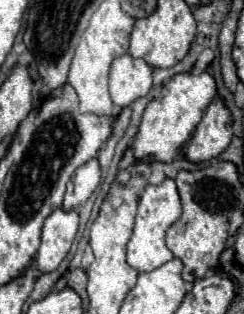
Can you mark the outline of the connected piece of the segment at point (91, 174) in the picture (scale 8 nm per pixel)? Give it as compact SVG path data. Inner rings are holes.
M90 160L90 162L86 162L84 166L80 166L80 168L72 174L72 178L70 178L70 182L68 182L68 190L66 190L62 208L64 208L66 212L78 208L80 204L84 204L84 202L90 198L90 194L98 188L98 184L100 184L98 160Z

